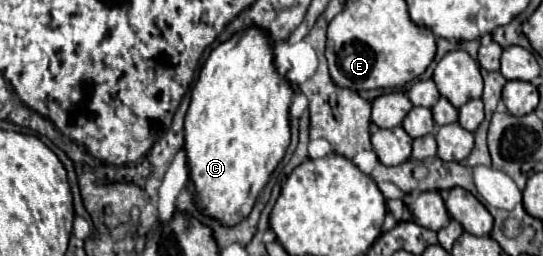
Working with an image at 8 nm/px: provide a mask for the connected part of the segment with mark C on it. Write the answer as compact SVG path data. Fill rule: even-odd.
M259 28L237 32L231 40L217 46L205 60L197 84L191 92L191 104L185 114L185 156L189 166L189 180L195 190L195 206L201 214L219 220L223 226L235 226L243 222L257 194L267 184L271 172L283 160L289 146L289 106L293 100L293 88L279 76L273 64L273 50L269 38Z

